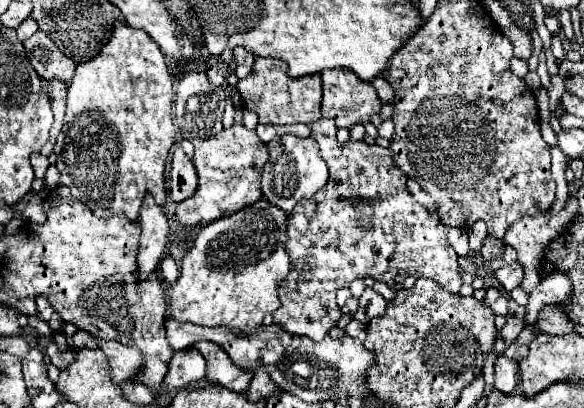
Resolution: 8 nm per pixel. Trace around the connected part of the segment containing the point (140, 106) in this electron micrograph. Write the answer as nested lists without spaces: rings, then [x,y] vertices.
[[[116,24],[100,54],[76,66],[72,86],[68,88],[64,126],[54,144],[60,184],[68,186],[70,192],[80,202],[88,204],[96,216],[108,218],[116,212],[124,212],[130,220],[136,220],[146,192],[154,196],[158,206],[166,204],[164,164],[174,142],[176,126],[172,124],[172,76],[164,54],[143,30]]]

